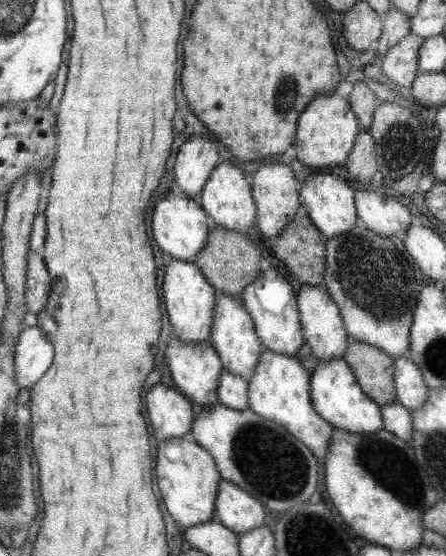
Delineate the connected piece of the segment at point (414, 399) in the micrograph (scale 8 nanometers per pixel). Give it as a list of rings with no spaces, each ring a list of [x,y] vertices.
[[[407,356],[393,359],[395,369],[396,401],[409,411],[425,405],[428,401],[428,387],[423,373]]]

